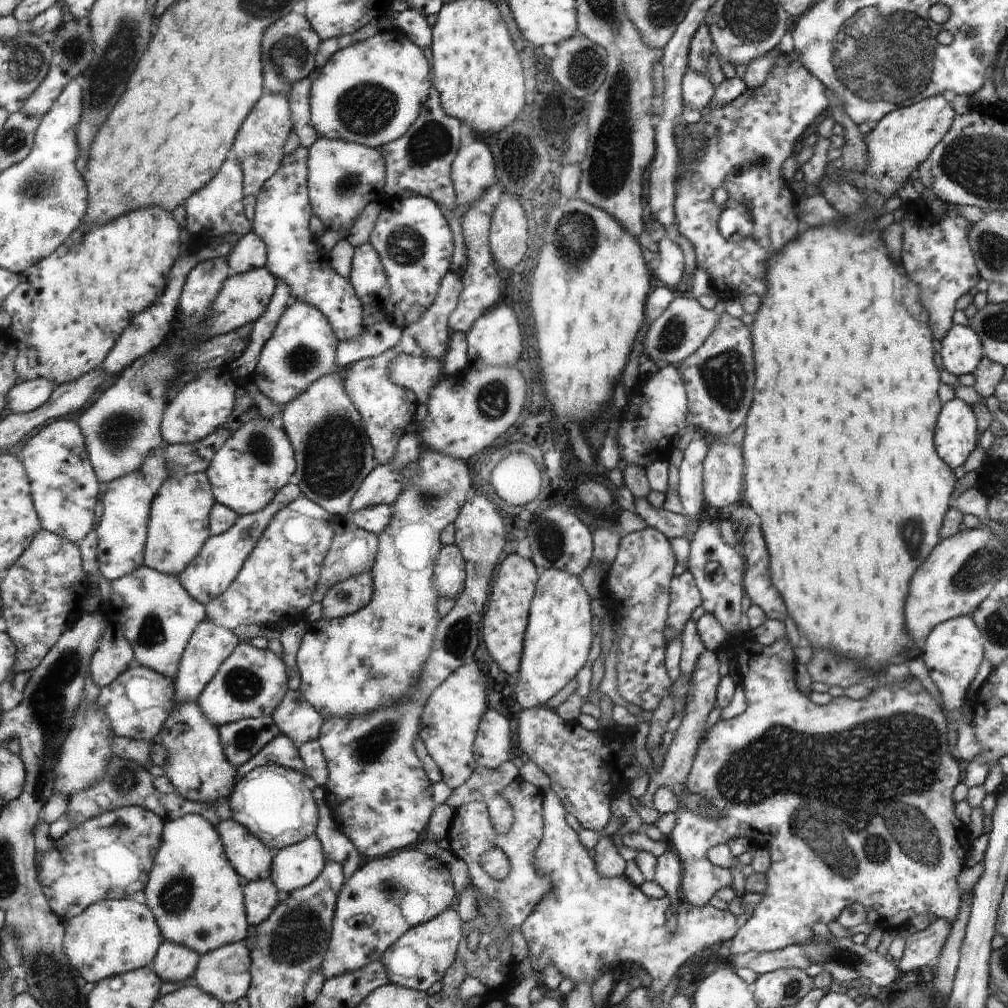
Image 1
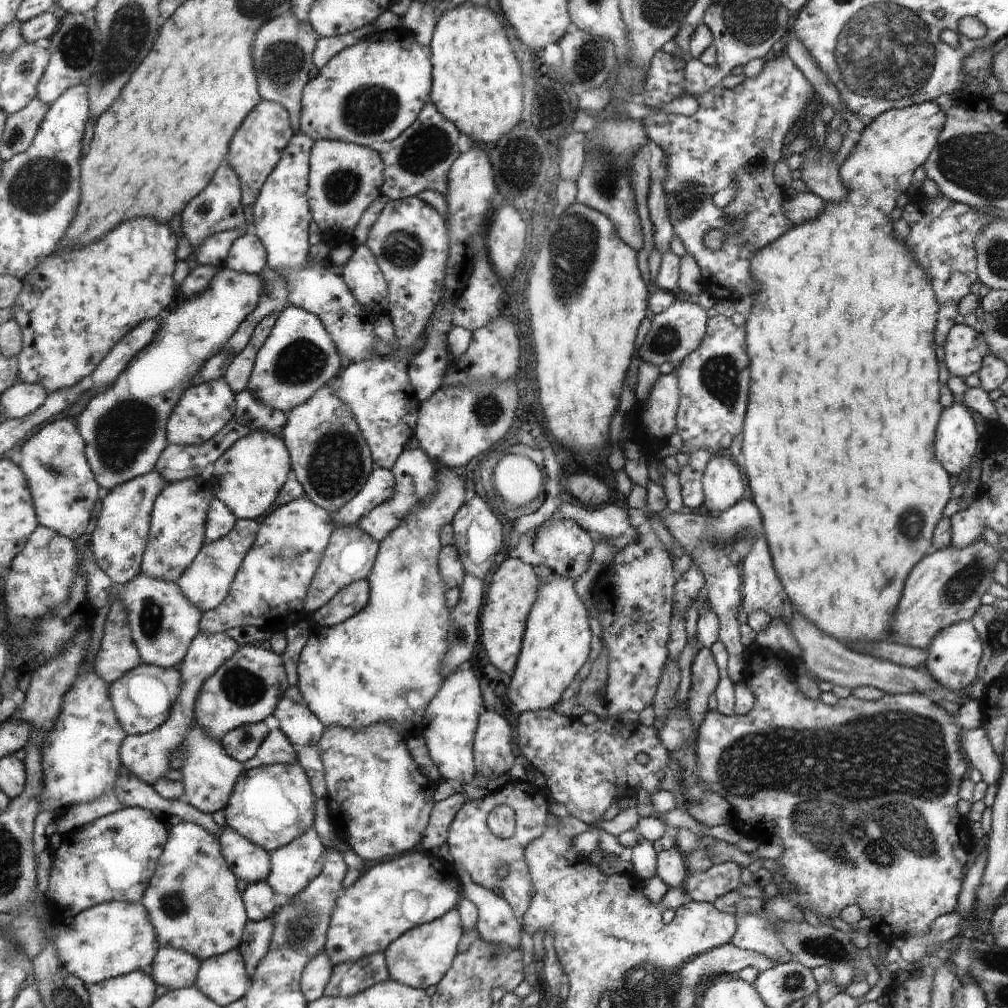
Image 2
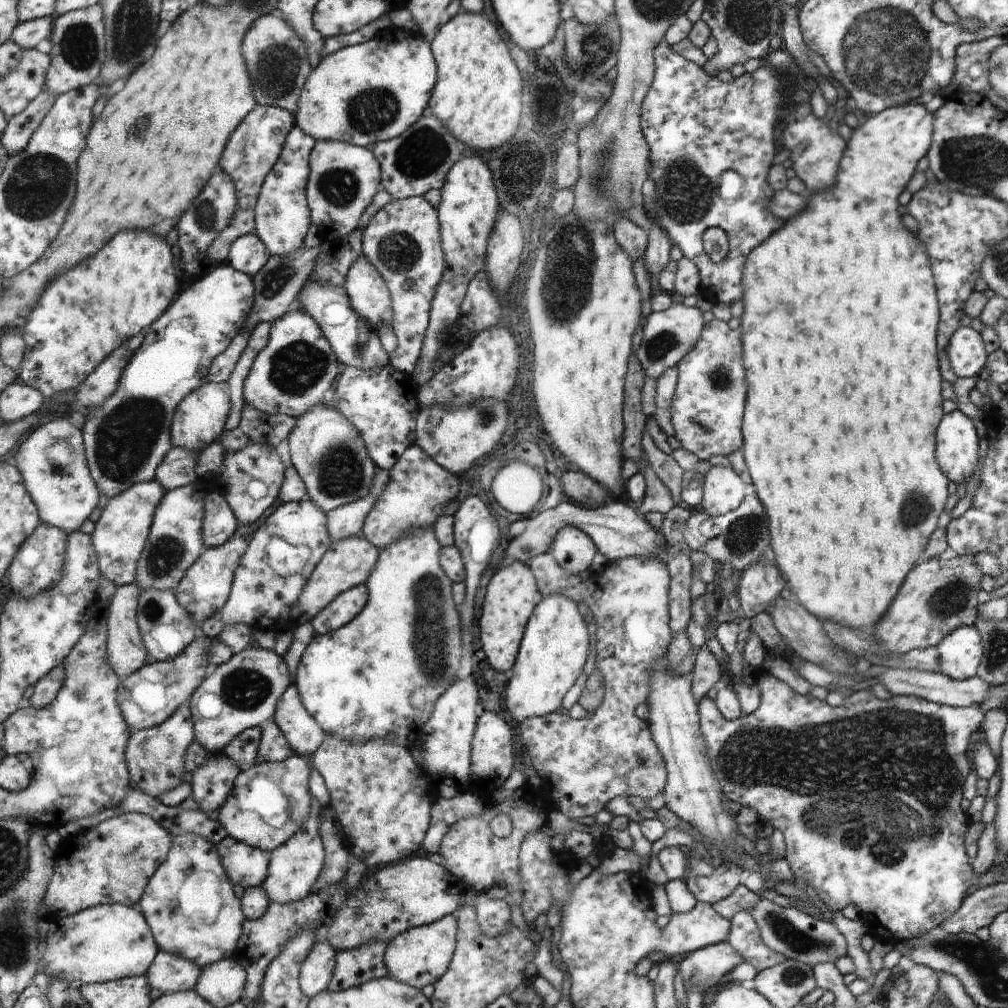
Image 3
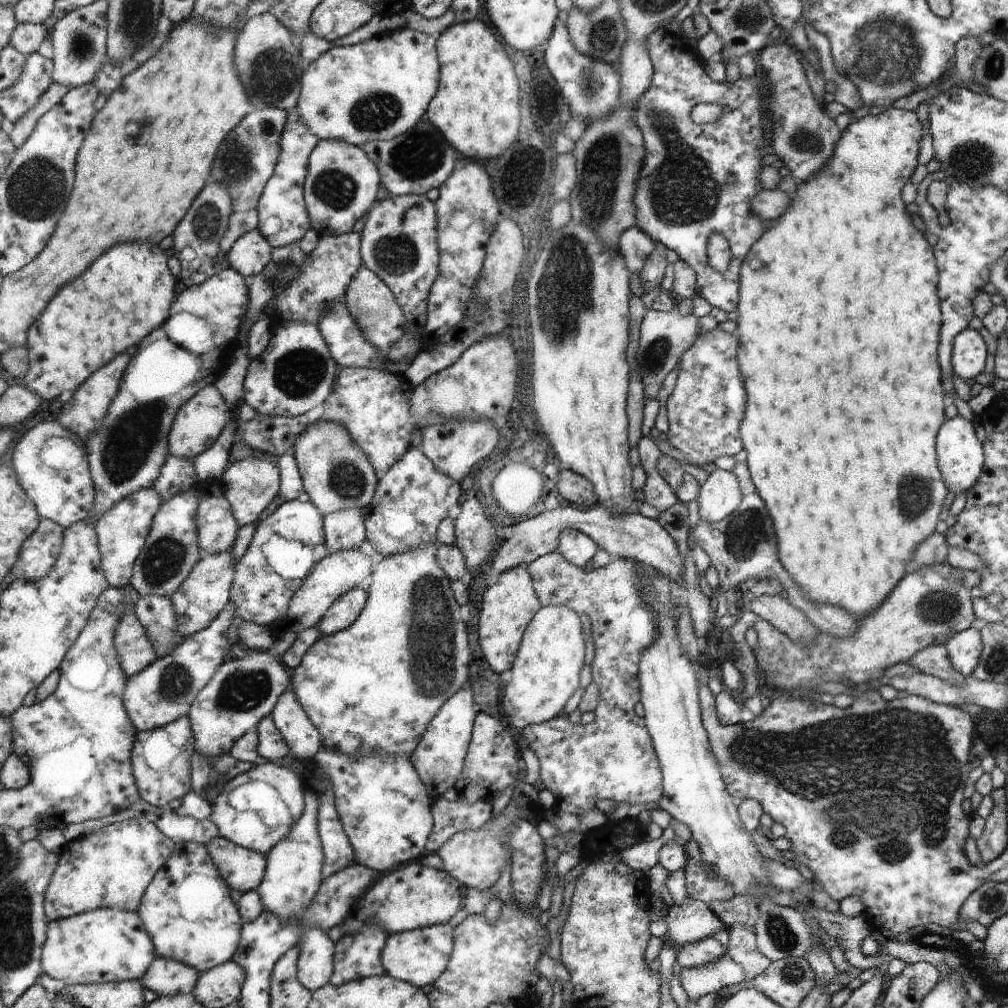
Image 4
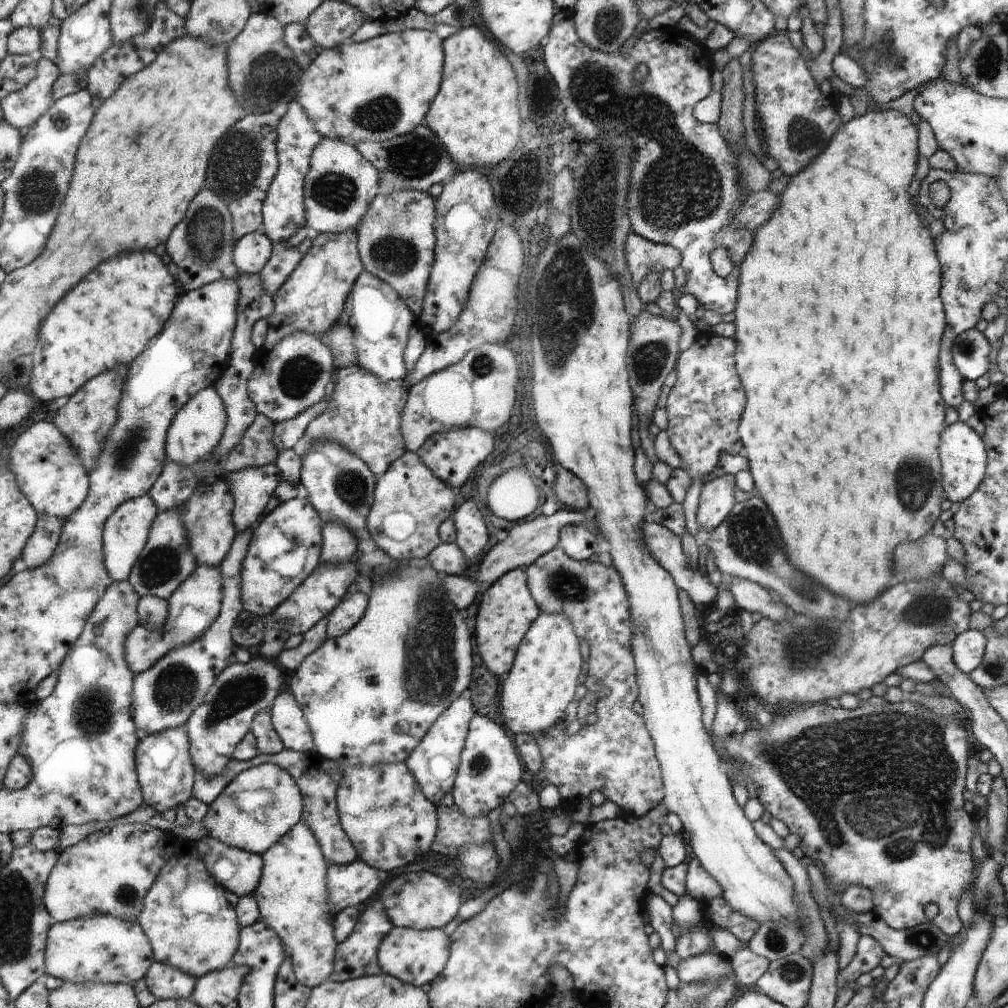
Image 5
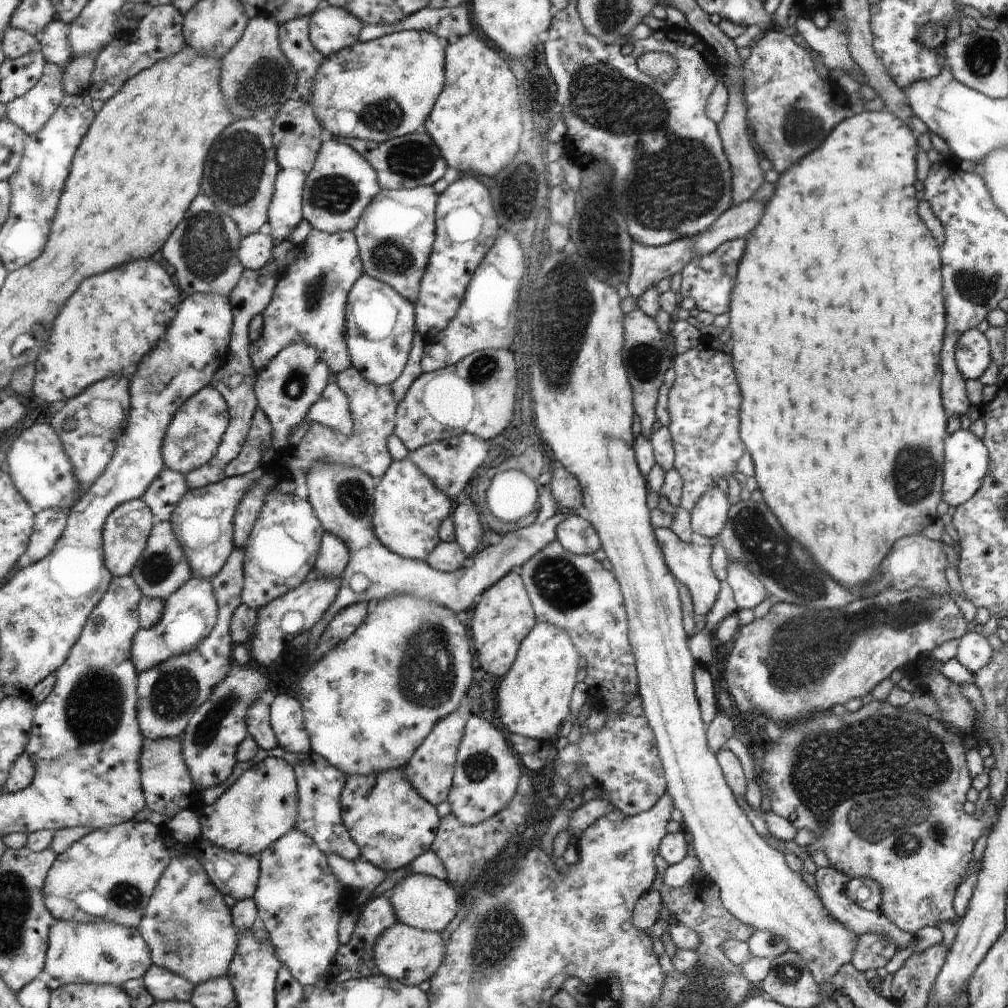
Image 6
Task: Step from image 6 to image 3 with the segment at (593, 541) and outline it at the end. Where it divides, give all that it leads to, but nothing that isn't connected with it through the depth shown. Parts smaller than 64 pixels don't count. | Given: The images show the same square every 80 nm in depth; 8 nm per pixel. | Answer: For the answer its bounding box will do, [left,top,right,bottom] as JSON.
[553,526,596,575]

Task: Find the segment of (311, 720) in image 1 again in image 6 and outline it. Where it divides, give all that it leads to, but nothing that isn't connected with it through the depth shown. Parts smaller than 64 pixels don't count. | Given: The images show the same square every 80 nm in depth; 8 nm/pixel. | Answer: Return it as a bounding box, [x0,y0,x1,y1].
[270,694,312,753]

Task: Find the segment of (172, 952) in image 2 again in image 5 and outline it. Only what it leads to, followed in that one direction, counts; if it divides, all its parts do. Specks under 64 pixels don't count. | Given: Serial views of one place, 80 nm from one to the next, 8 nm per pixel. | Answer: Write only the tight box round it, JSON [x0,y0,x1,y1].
[145,961,198,1000]

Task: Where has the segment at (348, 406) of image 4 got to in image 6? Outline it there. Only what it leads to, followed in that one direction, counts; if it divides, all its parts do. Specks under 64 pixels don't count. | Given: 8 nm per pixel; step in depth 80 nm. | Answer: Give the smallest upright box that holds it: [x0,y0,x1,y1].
[272,366,398,481]

